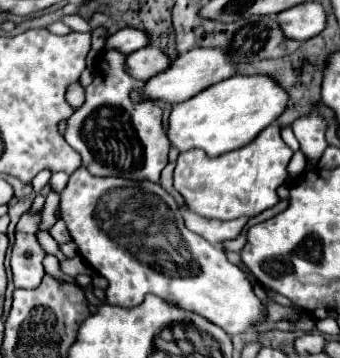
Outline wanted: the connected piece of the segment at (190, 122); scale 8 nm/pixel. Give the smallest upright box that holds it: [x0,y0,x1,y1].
[167,76,287,158]

